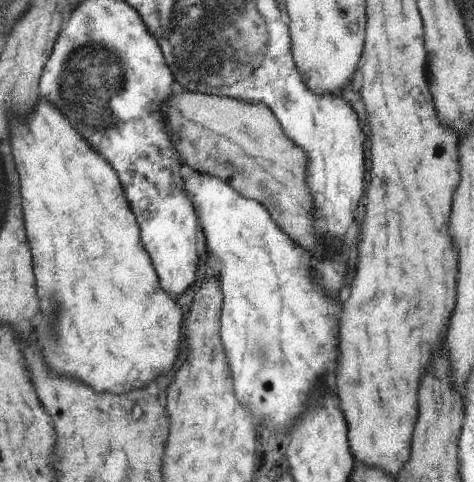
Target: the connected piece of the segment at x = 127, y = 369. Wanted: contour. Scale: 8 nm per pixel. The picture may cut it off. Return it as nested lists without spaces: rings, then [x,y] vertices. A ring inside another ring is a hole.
[[[46,97],[38,98],[38,104],[30,115],[15,118],[15,122],[12,122],[11,142],[14,146],[12,154],[20,174],[20,184],[24,184],[26,234],[28,234],[28,242],[32,244],[32,252],[36,252],[36,280],[40,280],[40,316],[36,316],[36,324],[34,324],[36,344],[40,344],[40,352],[48,356],[48,364],[52,364],[52,372],[56,372],[58,376],[84,380],[84,384],[92,384],[96,392],[124,394],[128,390],[148,386],[150,380],[156,380],[160,374],[170,372],[176,362],[176,356],[178,356],[176,348],[180,348],[180,342],[182,342],[182,312],[178,304],[160,288],[154,266],[150,264],[150,256],[144,250],[140,240],[142,229],[128,206],[118,174],[96,150],[88,146],[88,142],[76,132],[75,126],[72,128],[72,124],[66,120],[64,113]]]

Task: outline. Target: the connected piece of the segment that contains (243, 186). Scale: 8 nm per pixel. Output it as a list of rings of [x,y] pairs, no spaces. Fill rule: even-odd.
[[[182,92],[182,96],[172,96],[172,104],[168,104],[168,120],[172,120],[172,132],[176,132],[176,148],[180,148],[180,156],[184,156],[186,166],[196,172],[208,172],[212,176],[228,180],[228,184],[232,184],[232,188],[236,188],[240,196],[260,200],[260,204],[264,204],[268,212],[276,216],[276,224],[280,224],[280,228],[284,228],[284,232],[288,232],[292,240],[296,240],[308,252],[324,252],[324,238],[320,246],[320,238],[314,230],[314,200],[304,180],[308,166],[306,154],[286,138],[268,106],[228,96]]]

